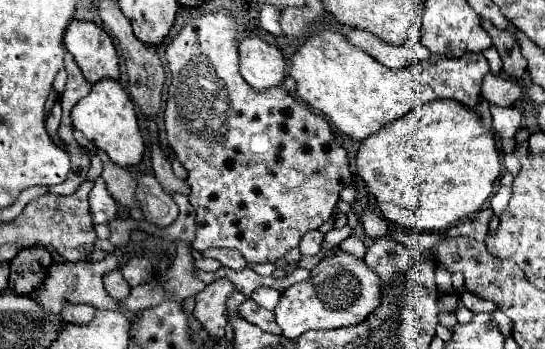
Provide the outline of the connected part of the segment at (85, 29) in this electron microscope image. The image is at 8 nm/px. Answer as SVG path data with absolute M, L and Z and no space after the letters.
M72 20L66 28L64 44L90 84L102 78L118 78L116 48L112 38L98 24Z

